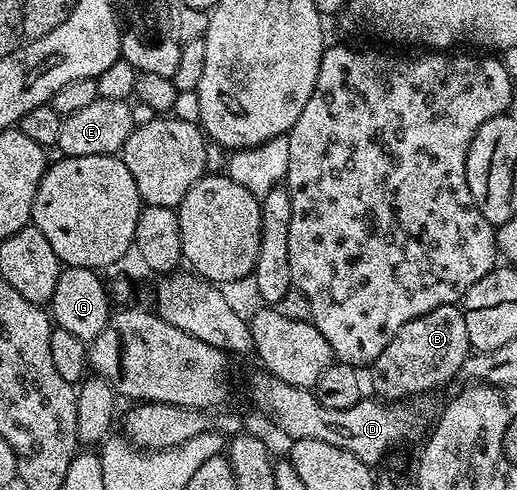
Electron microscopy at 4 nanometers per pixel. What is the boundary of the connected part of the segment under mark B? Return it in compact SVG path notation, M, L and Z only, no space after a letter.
M460 304L435 307L419 319L411 319L395 331L395 339L383 347L379 359L371 366L373 389L378 398L390 403L417 399L420 393L429 393L445 385L460 374L463 363L471 355L467 339L467 319Z

